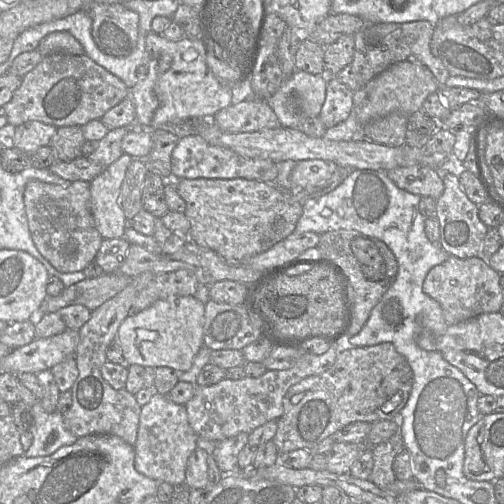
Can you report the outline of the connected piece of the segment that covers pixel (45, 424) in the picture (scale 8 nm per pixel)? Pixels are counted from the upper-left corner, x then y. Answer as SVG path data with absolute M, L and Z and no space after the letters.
M40 402L32 405L34 424L29 432L32 444L24 452L26 457L50 456L60 447L73 444L78 438L66 429L64 415L58 410L46 412Z

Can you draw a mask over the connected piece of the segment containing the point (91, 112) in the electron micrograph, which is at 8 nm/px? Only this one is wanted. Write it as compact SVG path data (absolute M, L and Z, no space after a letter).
M52 53L22 80L12 99L3 106L8 124L18 127L28 121L39 121L56 128L84 126L102 116L129 94L122 80L95 63L87 55Z

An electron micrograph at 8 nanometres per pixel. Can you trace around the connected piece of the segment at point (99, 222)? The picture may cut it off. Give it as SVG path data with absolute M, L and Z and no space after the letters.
M123 154L89 182L91 213L103 239L122 238L128 221L119 206L121 187L133 158Z

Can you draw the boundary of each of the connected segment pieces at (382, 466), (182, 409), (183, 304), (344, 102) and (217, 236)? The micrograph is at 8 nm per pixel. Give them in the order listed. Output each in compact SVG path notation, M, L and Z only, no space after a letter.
M397 431L390 439L376 446L372 446L373 468L369 480L380 489L386 489L396 476L393 471L393 461L404 448L403 437Z
M154 393L150 401L141 407L138 434L134 445L134 467L139 473L151 479L172 485L184 484L187 460L197 448L197 437L189 424L186 407L172 402L166 395Z
M194 296L158 300L150 307L127 316L120 324L116 340L126 366L170 367L178 372L188 371L203 344L205 305Z
M331 78L327 83L326 98L319 117L328 129L347 119L353 108L353 94L350 88L337 78Z
M243 178L236 179L181 179L176 181L177 191L186 203L186 215L190 229L188 241L208 248L229 263L241 263L250 257L263 253L289 236L301 217L303 205L310 198L304 189L285 190L274 183L265 183Z

